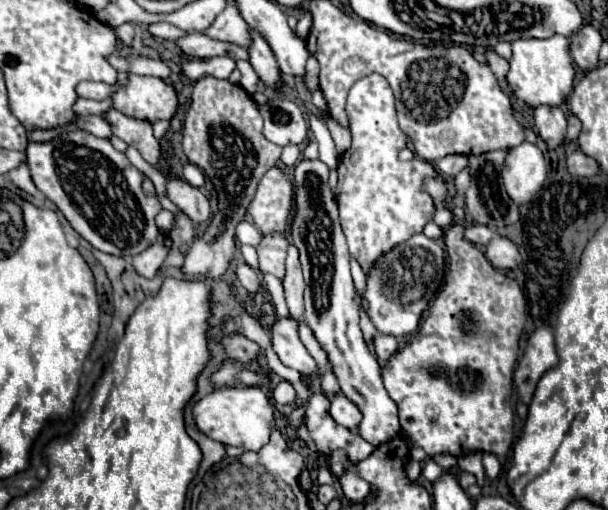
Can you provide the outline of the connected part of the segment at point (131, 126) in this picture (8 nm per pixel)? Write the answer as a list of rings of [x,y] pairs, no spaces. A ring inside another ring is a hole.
[[[108,109],[104,113],[104,117],[110,123],[112,134],[128,145],[136,147],[150,165],[160,165],[164,161],[162,147],[154,139],[153,128],[150,123],[140,121],[140,119],[130,119],[116,109]]]

